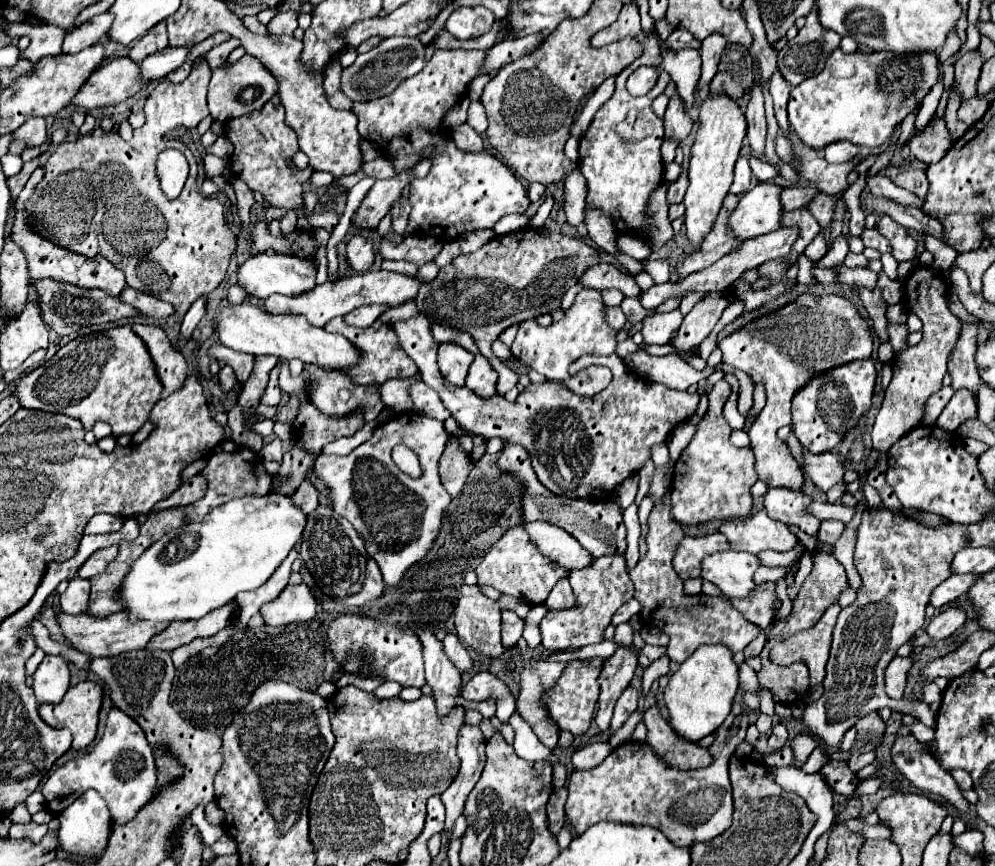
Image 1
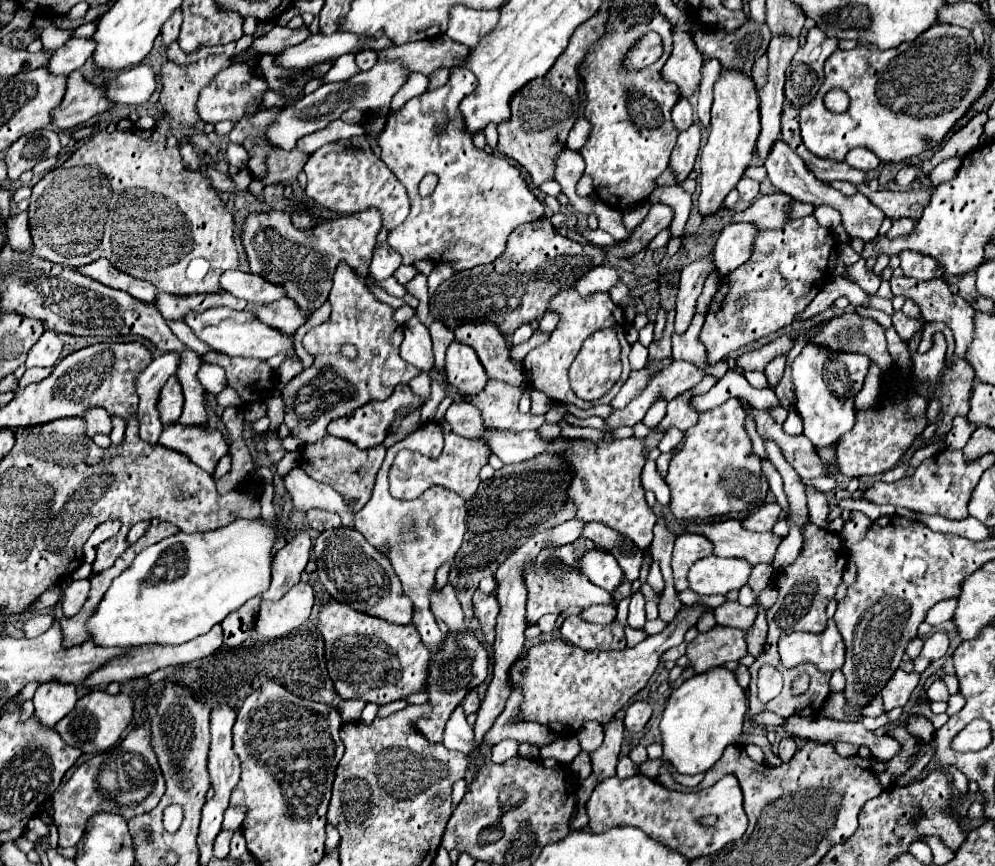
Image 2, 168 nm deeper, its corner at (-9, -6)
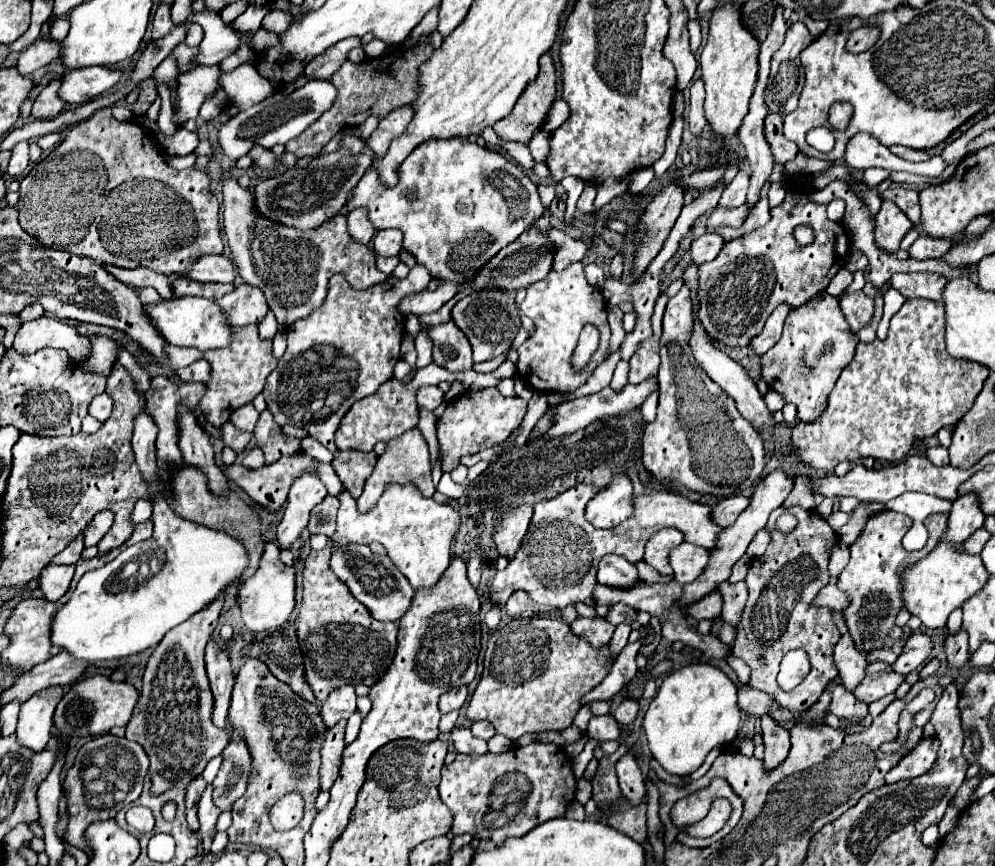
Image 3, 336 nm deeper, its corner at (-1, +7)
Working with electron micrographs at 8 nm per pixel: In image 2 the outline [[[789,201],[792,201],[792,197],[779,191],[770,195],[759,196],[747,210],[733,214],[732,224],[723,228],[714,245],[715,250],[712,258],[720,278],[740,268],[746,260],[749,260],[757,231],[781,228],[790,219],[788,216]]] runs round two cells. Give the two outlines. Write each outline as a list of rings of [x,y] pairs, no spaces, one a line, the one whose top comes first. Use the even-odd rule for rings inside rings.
[[[781,191],[759,196],[747,210],[733,214],[731,223],[749,223],[758,231],[781,228],[790,219],[789,201],[792,197]]]
[[[732,223],[723,228],[712,255],[714,267],[718,270],[720,278],[740,268],[749,260],[757,231],[758,228],[749,223]]]

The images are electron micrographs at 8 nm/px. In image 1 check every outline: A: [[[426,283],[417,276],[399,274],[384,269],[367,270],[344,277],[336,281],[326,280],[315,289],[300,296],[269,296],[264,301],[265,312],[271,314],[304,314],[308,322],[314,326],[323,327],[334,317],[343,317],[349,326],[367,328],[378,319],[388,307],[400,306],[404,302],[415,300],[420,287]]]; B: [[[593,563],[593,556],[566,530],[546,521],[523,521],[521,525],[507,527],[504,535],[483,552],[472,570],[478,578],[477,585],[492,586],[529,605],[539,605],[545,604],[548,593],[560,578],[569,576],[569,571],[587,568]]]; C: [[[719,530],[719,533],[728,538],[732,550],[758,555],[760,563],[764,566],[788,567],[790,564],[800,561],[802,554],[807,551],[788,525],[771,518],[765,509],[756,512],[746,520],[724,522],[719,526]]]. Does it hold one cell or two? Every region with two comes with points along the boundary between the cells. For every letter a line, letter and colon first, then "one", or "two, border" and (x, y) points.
A: two, border (388, 306), (385, 304), (364, 304), (348, 311), (342, 316)
B: two, border (521, 525), (531, 543), (542, 554), (557, 561), (568, 571)
C: two, border (799, 543), (795, 543), (784, 551), (763, 550), (758, 555)

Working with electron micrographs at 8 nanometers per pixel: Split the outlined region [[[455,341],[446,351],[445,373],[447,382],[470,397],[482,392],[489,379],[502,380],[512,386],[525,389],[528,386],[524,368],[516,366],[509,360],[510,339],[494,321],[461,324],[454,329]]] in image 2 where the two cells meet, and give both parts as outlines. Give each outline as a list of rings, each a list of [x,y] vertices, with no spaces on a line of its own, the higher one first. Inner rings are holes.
[[[496,322],[461,324],[454,329],[454,337],[456,342],[473,348],[489,379],[502,380],[521,389],[527,388],[524,368],[509,360],[510,339]]]
[[[452,342],[446,351],[445,373],[447,382],[470,397],[482,392],[488,384],[489,376],[485,373],[473,348],[461,342]]]

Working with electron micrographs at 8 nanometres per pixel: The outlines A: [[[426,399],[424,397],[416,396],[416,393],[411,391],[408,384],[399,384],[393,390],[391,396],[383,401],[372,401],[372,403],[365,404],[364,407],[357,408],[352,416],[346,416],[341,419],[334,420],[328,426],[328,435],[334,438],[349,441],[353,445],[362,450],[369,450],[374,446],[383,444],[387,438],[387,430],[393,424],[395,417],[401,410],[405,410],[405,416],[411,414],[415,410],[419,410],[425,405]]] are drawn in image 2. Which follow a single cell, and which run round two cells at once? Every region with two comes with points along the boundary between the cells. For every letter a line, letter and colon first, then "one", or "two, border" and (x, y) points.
A: one

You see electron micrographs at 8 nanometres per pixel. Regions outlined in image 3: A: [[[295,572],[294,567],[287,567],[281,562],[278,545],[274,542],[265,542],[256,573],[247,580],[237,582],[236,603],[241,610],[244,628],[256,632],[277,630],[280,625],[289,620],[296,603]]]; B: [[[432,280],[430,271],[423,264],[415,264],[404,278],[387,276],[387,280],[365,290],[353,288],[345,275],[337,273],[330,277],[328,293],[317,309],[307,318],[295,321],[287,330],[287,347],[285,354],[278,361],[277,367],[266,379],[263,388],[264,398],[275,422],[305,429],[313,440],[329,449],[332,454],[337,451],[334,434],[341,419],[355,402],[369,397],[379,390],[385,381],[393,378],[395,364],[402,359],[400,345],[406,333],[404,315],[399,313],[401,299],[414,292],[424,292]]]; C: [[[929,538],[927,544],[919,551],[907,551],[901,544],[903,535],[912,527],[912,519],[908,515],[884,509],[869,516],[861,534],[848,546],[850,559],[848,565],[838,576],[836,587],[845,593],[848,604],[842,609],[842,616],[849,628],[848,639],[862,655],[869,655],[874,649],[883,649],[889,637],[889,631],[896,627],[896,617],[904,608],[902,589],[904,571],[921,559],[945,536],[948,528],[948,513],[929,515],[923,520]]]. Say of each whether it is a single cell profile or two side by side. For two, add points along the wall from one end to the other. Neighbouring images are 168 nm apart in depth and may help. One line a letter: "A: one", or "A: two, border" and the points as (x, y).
A: one
B: one
C: one

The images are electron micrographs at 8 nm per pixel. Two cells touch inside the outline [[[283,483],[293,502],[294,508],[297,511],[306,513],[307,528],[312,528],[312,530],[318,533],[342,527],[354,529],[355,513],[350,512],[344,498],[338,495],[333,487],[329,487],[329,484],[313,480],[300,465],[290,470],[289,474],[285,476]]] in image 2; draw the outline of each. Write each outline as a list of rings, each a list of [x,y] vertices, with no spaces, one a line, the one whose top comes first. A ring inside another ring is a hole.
[[[300,465],[290,470],[283,483],[297,511],[333,511],[342,519],[342,527],[354,529],[355,513],[350,512],[344,498],[333,487],[329,487],[329,484],[313,480]]]
[[[312,509],[306,512],[307,528],[321,533],[328,530],[342,528],[342,519],[338,513]]]

